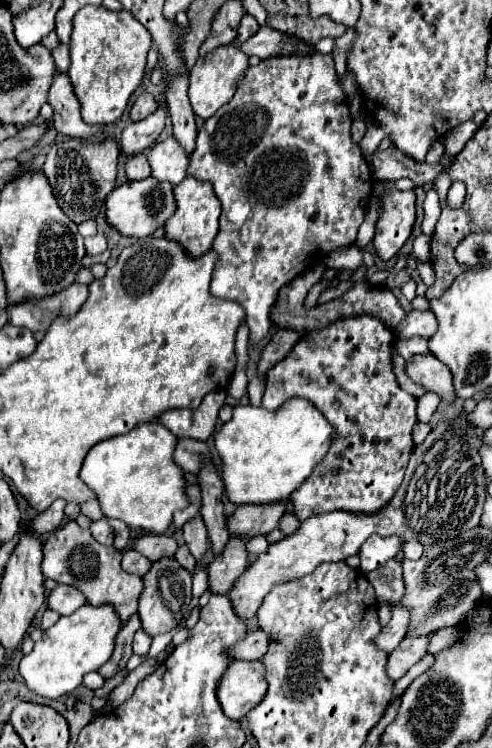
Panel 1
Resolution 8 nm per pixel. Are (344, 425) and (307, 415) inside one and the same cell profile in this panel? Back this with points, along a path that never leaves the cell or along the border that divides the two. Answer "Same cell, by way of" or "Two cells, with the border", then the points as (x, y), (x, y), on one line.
Two cells, with the border (268, 410), (278, 411), (285, 403), (294, 398), (306, 399), (306, 402), (312, 403), (334, 427), (331, 446), (328, 448), (325, 457), (321, 460)

